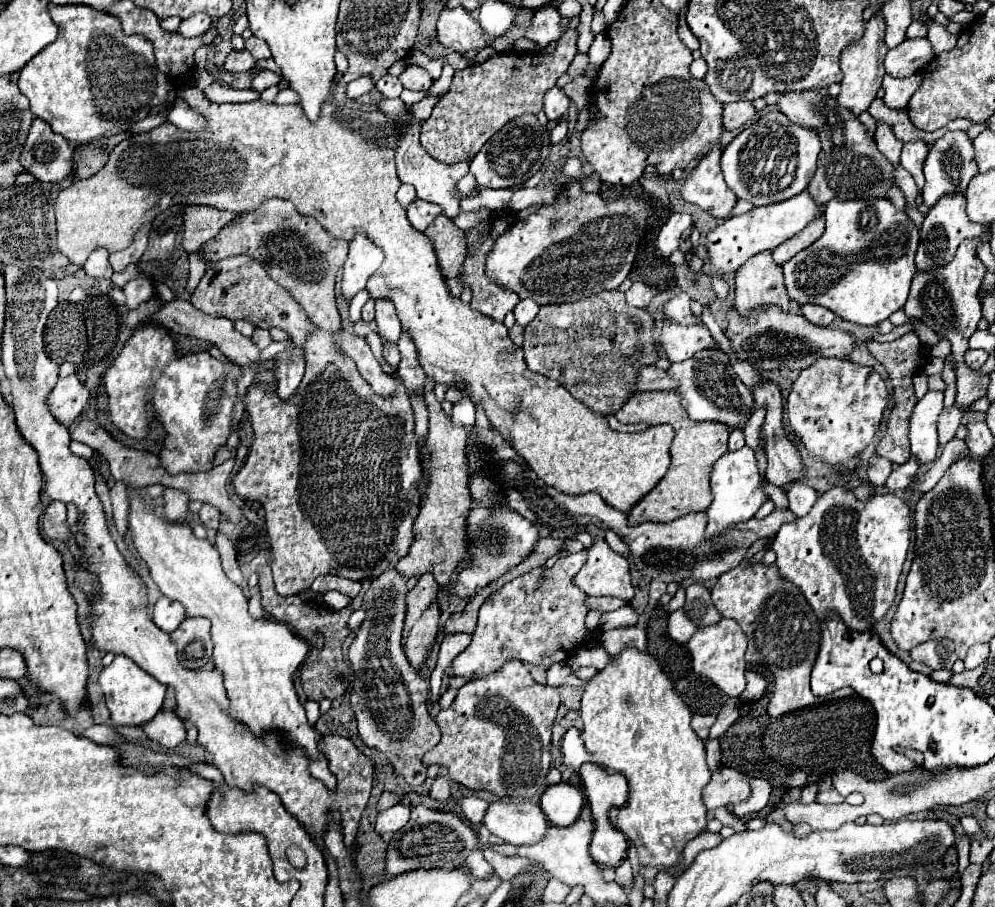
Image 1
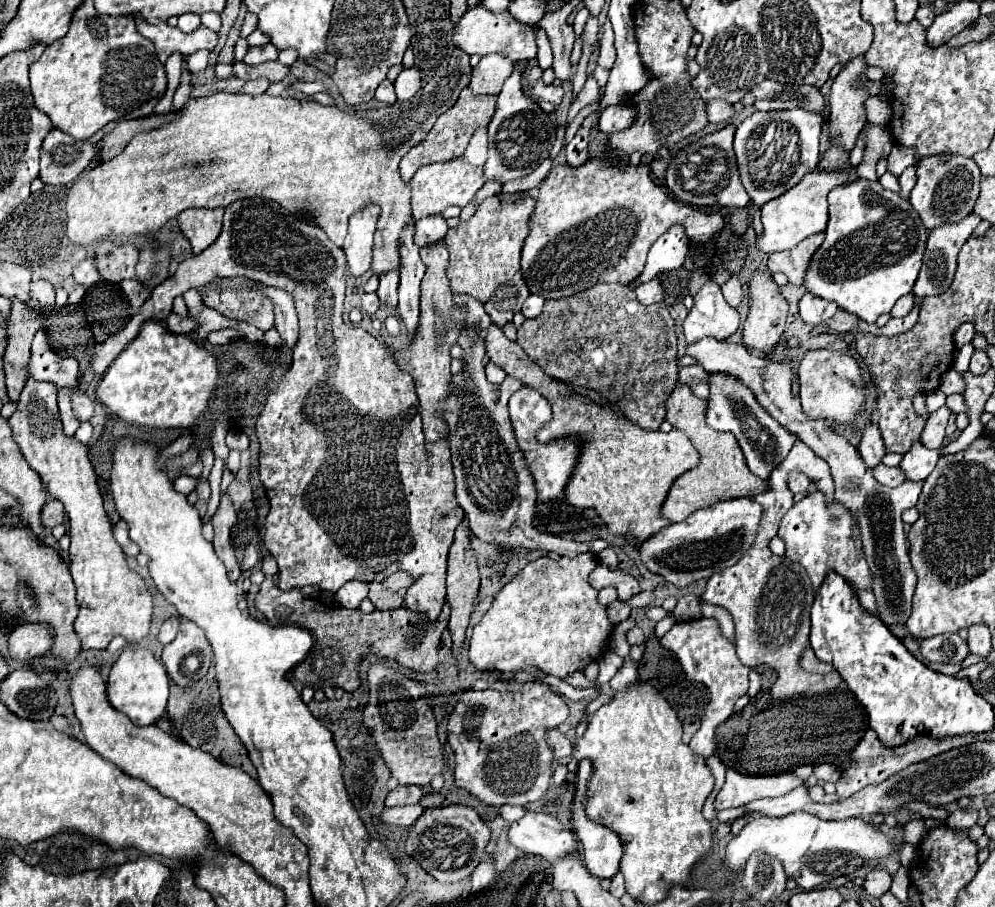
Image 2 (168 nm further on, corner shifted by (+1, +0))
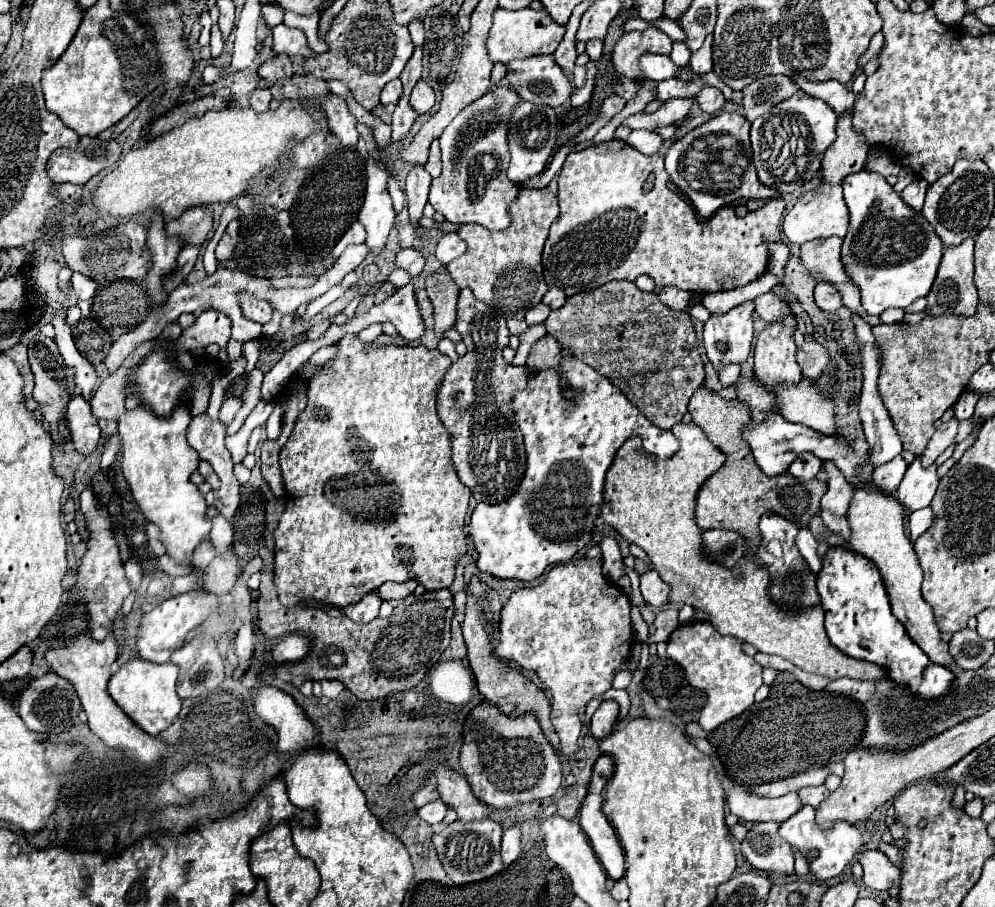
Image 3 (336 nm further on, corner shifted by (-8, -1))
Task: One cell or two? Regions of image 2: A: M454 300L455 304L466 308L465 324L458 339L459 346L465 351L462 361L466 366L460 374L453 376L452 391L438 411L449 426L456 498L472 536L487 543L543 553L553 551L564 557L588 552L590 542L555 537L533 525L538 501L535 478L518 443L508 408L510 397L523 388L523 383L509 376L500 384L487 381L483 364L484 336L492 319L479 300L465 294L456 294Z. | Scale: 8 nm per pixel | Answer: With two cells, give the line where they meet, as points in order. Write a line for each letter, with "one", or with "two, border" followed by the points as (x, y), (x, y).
A: one

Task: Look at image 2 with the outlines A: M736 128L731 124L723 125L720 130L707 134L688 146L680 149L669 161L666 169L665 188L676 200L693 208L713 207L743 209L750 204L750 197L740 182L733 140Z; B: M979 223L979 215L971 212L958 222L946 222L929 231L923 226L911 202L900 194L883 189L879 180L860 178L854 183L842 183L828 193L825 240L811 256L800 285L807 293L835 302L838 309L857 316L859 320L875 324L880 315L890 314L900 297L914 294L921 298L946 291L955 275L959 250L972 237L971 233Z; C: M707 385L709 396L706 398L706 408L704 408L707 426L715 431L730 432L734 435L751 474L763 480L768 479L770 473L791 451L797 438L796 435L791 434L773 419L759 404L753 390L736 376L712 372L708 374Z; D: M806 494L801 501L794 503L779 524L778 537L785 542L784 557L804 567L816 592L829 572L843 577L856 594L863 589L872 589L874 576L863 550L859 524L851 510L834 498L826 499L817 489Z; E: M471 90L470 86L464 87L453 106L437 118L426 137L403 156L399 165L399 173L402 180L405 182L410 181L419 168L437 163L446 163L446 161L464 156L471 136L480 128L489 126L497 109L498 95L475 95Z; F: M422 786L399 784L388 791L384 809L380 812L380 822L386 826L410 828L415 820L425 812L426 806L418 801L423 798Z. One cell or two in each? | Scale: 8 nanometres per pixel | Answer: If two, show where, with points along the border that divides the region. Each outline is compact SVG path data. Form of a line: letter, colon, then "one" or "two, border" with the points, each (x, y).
A: one
B: two, border (929, 231), (922, 252), (918, 275), (911, 289), (912, 293)
C: one
D: one
E: one
F: two, border (417, 803), (400, 805), (384, 807)

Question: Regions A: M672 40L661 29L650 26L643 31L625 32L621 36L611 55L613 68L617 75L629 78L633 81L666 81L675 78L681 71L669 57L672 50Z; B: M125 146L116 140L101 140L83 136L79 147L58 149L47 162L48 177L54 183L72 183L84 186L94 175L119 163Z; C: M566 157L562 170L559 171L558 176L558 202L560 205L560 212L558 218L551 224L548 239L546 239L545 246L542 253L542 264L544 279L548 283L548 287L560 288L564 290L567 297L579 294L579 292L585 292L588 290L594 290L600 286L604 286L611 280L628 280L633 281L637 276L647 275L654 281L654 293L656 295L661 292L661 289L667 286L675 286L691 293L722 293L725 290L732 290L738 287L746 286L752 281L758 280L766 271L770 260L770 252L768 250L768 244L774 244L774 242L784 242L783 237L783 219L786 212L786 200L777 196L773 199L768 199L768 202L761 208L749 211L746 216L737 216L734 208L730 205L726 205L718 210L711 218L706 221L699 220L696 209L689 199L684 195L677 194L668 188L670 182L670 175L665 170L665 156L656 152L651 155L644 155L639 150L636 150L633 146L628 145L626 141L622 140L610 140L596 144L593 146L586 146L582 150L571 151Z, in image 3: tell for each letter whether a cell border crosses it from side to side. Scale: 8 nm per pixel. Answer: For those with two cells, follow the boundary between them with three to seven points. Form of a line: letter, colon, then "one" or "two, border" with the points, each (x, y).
A: two, border (668, 57), (664, 54), (644, 54), (639, 60), (643, 80)
B: one
C: one

